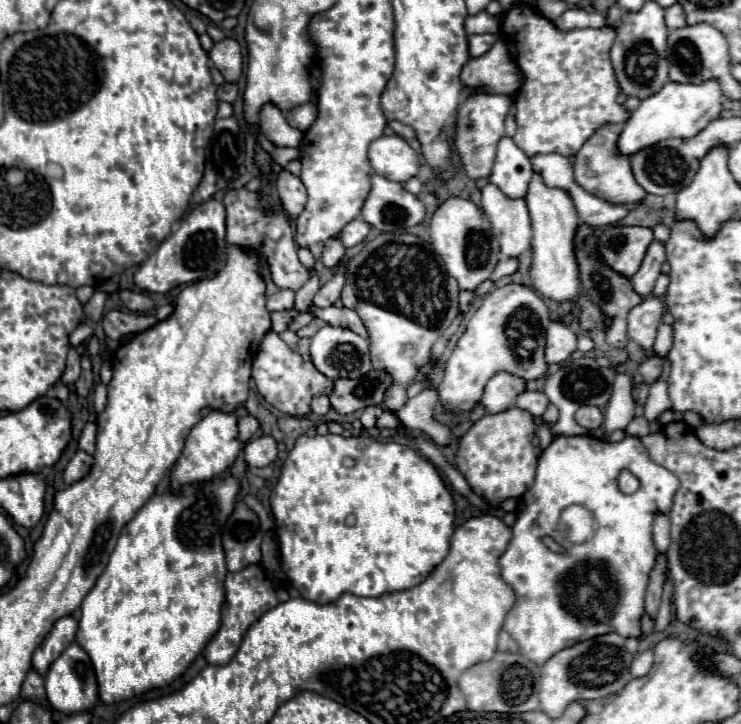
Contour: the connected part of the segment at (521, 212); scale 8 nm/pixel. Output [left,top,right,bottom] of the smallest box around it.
[480,184,532,258]

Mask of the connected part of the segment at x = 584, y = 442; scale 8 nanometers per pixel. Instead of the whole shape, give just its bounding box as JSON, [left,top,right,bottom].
[500,436,678,666]

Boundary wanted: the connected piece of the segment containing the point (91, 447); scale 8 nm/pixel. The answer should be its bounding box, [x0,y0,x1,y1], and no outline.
[78,422,98,454]

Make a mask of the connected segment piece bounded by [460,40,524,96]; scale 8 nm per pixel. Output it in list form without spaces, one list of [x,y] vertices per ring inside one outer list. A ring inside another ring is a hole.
[[[498,40],[484,56],[470,58],[460,78],[468,88],[498,92],[506,96],[516,92],[524,82],[520,68],[512,60],[502,40]]]

